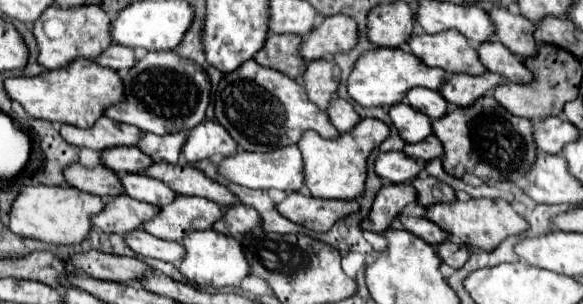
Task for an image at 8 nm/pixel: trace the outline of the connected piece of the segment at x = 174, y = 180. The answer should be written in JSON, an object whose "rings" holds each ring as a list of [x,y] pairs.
{"rings":[[[155,162],[149,168],[143,170],[145,176],[157,178],[163,184],[167,184],[175,194],[185,196],[201,196],[211,202],[217,202],[221,208],[233,206],[237,200],[235,196],[223,188],[221,184],[209,180],[203,176],[203,172],[191,168],[191,166],[179,166],[179,164],[167,164],[167,162]]]}

